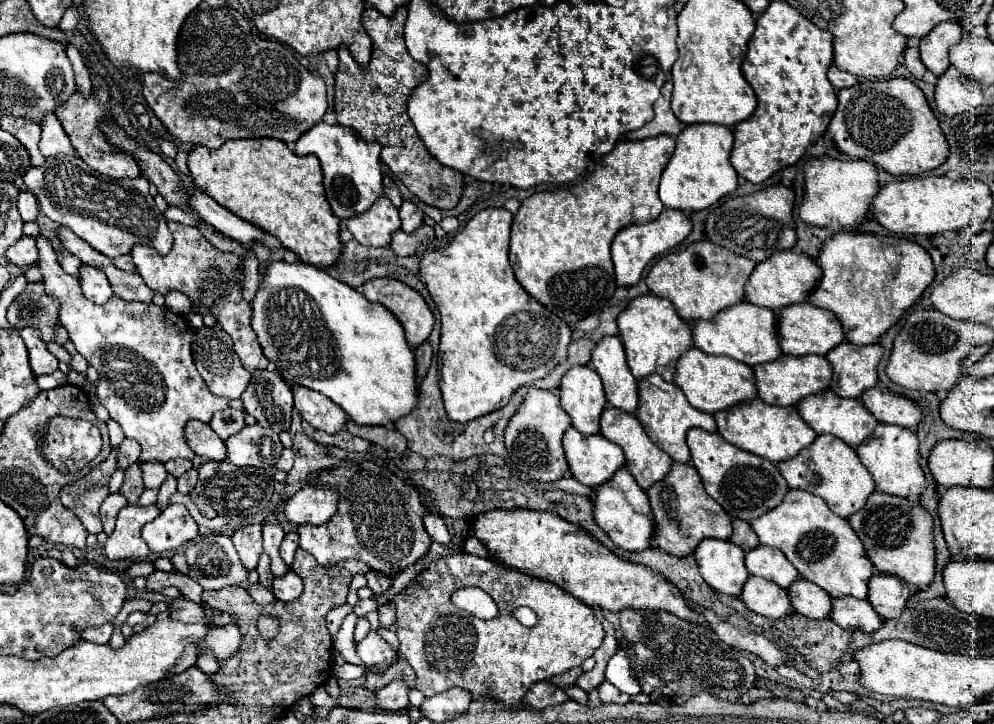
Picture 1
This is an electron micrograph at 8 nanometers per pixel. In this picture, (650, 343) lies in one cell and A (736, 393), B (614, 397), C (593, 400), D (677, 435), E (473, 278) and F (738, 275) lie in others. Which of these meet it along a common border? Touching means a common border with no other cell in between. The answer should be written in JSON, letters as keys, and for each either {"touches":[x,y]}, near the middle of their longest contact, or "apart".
{"A":{"touches":[678,360]},"B":{"touches":[626,358]},"C":"apart","D":{"touches":[658,375]},"E":"apart","F":{"touches":[672,305]}}

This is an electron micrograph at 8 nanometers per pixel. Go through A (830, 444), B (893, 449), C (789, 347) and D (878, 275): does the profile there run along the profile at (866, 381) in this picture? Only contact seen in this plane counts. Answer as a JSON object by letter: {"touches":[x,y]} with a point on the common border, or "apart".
{"A":"apart","B":"apart","C":{"touches":[834,347]},"D":{"touches":[860,344]}}

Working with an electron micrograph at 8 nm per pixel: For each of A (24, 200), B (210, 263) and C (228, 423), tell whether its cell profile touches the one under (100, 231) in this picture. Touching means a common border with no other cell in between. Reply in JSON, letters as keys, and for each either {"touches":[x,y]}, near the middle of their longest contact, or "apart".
{"A":{"touches":[35,200]},"B":{"touches":[154,249]},"C":"apart"}

